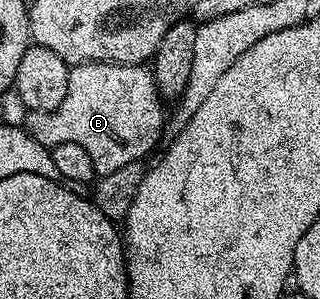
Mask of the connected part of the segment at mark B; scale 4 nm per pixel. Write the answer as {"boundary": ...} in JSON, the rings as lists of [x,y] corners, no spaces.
{"boundary":[[[84,62],[70,69],[63,104],[46,114],[30,113],[27,129],[37,142],[48,148],[65,142],[82,145],[90,153],[98,175],[110,174],[126,164],[142,161],[158,146],[161,130],[167,121],[166,111],[161,111],[161,105],[163,99],[157,92],[152,69],[144,65],[124,66],[118,62]]]}

